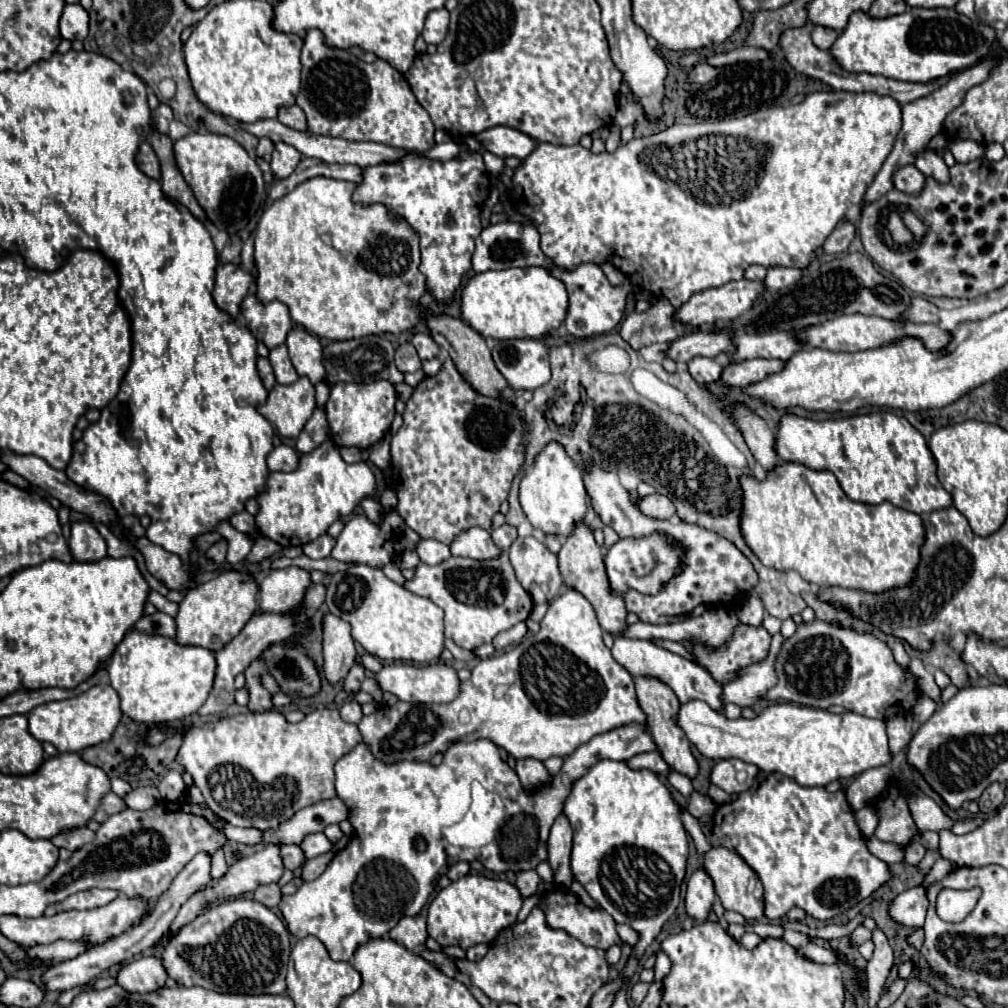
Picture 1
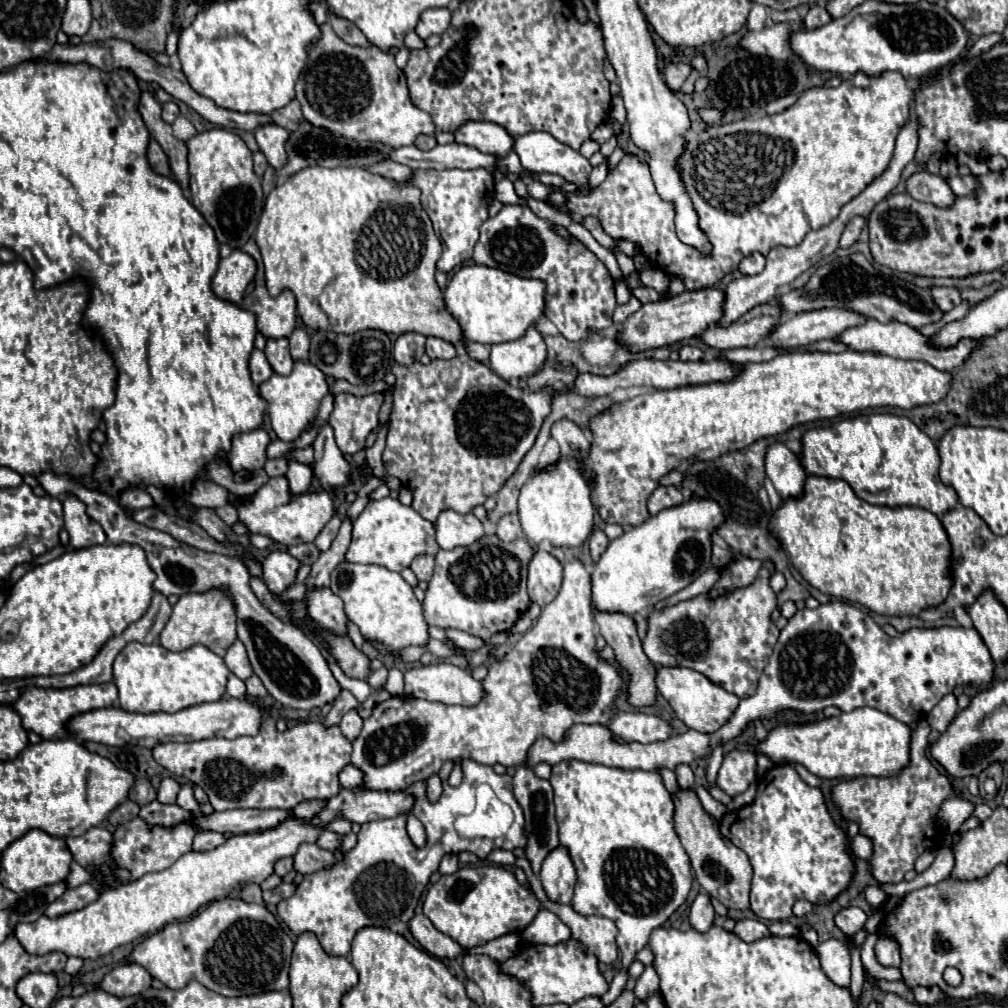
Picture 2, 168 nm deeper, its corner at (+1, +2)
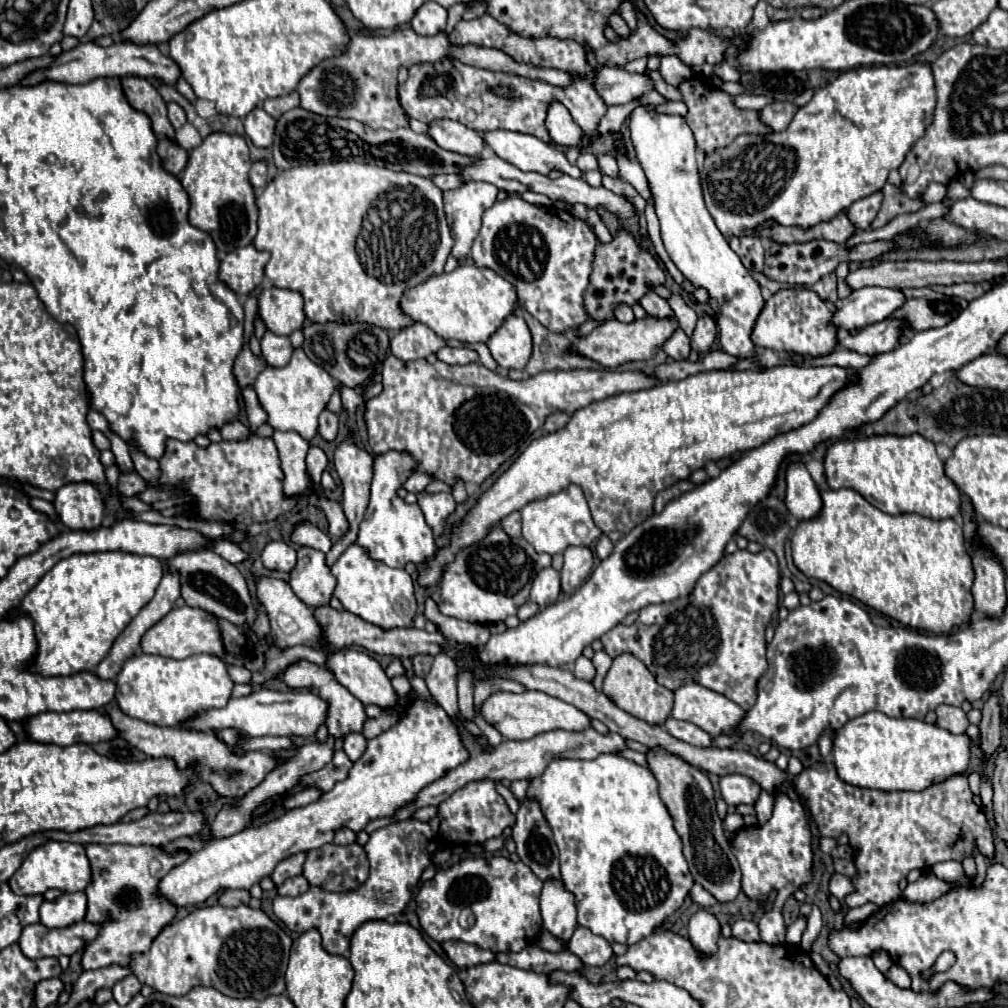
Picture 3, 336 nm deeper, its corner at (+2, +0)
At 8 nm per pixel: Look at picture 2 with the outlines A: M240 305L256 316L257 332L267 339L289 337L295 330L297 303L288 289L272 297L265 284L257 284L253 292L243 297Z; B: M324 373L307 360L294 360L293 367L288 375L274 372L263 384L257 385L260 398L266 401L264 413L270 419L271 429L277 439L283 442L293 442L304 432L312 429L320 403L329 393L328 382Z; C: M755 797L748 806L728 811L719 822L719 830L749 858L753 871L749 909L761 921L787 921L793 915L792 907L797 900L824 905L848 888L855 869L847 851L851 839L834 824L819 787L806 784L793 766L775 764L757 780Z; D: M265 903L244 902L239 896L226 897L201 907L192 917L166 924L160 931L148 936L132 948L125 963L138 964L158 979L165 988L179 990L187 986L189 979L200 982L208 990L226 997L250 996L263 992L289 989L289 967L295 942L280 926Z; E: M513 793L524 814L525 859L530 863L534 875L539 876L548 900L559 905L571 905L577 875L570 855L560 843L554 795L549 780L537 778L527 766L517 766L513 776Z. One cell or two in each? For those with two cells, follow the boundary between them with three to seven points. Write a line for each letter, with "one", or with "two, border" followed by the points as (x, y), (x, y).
A: one
B: one
C: one
D: one
E: two, border (560, 845), (543, 860), (539, 869), (539, 875)

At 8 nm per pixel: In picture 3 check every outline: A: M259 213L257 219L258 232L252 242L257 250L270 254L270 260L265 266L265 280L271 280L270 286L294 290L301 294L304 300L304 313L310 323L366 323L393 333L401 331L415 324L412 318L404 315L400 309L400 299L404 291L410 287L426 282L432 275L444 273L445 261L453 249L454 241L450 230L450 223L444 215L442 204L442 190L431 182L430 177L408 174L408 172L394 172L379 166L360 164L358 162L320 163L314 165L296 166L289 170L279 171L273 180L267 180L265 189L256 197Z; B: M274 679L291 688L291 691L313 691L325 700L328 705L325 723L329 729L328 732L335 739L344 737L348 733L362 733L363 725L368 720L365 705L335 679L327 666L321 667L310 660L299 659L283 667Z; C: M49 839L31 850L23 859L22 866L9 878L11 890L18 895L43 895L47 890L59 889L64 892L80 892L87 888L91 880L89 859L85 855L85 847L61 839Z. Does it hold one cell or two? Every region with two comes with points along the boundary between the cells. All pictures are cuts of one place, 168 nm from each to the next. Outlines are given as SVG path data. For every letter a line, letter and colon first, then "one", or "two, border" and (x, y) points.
A: one
B: one
C: one

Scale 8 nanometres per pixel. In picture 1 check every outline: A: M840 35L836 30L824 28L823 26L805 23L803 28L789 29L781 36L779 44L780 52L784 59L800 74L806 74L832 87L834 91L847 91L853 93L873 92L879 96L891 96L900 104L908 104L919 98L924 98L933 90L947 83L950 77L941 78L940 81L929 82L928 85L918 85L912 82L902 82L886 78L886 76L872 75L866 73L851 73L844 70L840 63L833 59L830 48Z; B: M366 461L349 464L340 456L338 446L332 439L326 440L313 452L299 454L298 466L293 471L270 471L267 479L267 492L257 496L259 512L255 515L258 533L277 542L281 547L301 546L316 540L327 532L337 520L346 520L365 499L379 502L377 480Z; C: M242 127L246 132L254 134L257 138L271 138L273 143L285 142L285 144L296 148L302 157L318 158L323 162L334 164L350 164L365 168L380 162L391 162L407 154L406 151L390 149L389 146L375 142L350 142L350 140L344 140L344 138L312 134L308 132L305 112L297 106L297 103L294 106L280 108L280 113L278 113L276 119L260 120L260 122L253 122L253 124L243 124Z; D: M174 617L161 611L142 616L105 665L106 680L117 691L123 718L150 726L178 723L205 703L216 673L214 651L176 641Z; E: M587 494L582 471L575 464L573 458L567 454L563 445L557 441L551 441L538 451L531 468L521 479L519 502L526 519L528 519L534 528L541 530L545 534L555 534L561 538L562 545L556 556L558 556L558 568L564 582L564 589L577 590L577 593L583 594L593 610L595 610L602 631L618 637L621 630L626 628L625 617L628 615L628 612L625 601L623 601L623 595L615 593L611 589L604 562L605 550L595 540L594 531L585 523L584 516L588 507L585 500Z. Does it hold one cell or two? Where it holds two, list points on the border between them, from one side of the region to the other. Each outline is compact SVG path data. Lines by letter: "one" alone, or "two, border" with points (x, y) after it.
A: two, border (814, 25), (809, 32), (811, 41), (819, 49), (829, 51)
B: one
C: two, border (275, 119), (294, 129), (307, 131)
D: two, border (133, 629), (141, 629), (146, 633), (164, 635), (175, 639)
E: two, border (583, 519), (580, 519), (570, 533), (561, 540)

